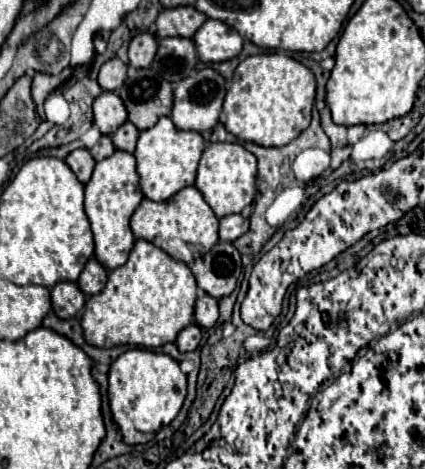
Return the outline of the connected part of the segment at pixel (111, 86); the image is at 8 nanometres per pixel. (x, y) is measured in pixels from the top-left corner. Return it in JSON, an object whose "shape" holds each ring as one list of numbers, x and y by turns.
{"shape":[[110,59,100,67,98,83,102,91,116,91,124,85,126,79,126,65,120,59]]}

